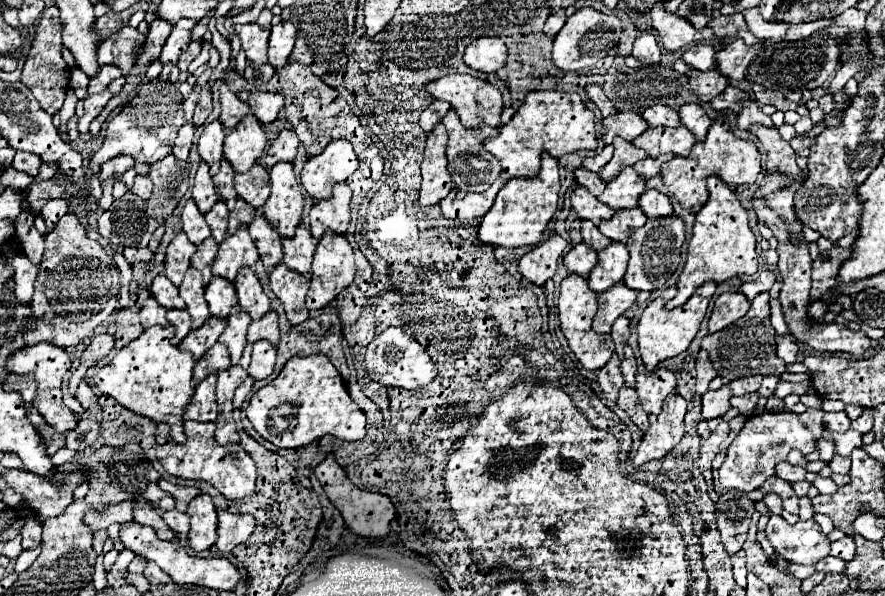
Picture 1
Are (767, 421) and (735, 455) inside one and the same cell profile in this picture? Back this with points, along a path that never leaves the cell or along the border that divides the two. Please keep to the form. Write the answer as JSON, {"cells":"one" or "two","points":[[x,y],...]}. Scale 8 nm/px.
{"cells":"one","points":[[749,432],[732,452]]}

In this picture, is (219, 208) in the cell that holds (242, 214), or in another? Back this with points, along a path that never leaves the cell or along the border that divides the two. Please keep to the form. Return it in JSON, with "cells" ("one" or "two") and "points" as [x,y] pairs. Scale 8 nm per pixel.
{"cells":"two","points":[[227,233],[229,211]]}

